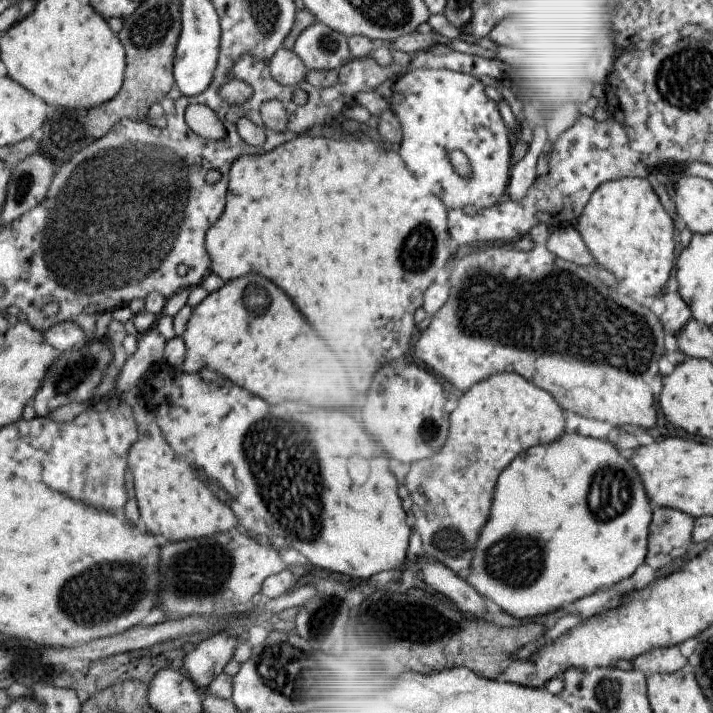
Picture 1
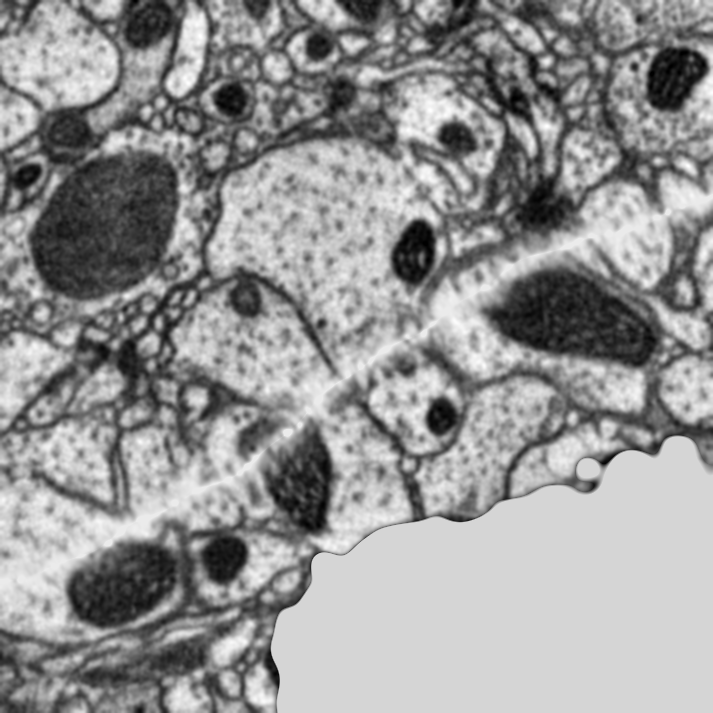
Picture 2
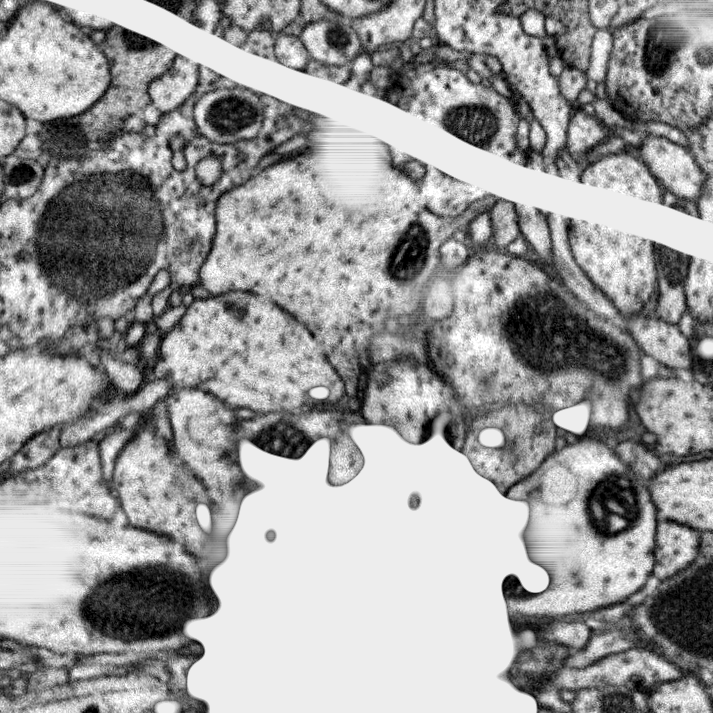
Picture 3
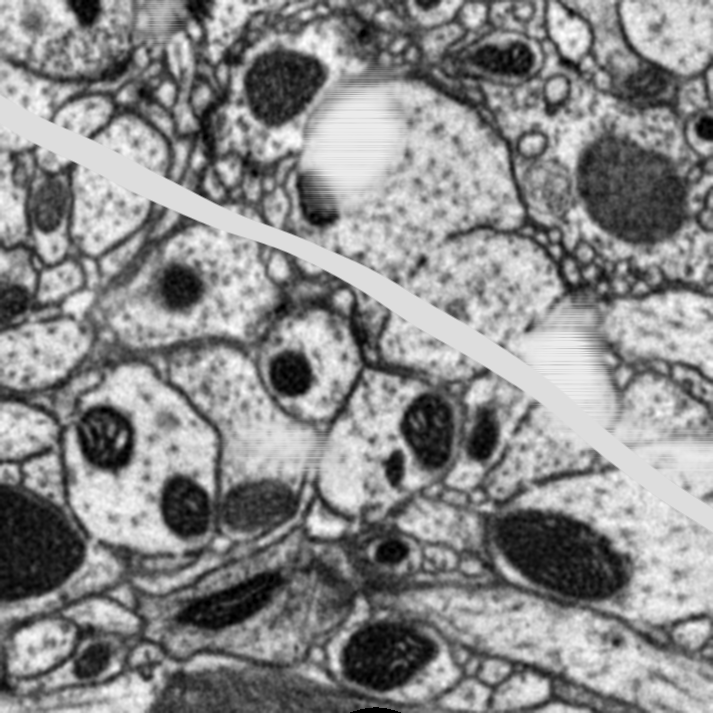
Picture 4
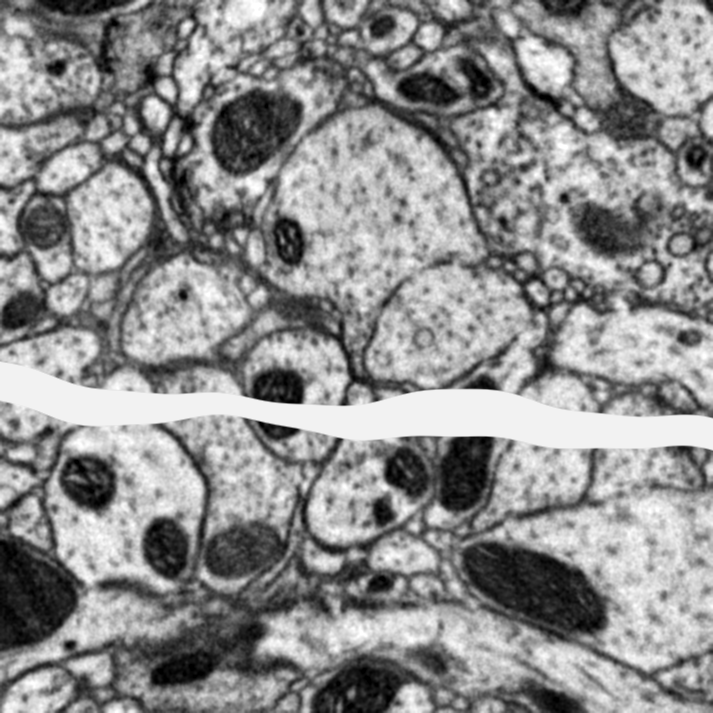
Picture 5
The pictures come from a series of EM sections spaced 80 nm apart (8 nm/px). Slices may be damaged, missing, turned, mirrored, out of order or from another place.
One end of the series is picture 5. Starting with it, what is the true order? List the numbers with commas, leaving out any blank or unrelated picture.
5, 4, 3, 2, 1

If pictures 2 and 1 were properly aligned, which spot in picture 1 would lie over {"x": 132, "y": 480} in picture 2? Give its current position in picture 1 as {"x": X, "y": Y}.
{"x": 138, "y": 476}

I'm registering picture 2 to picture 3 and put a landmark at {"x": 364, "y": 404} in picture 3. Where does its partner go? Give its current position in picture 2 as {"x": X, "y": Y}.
{"x": 371, "y": 386}

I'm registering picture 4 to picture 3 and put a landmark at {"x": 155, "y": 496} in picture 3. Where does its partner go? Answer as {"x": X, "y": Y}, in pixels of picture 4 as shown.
{"x": 562, "y": 449}

